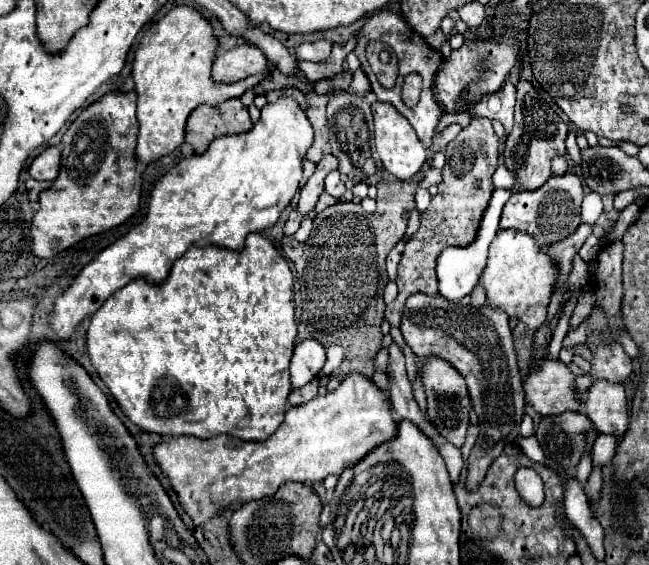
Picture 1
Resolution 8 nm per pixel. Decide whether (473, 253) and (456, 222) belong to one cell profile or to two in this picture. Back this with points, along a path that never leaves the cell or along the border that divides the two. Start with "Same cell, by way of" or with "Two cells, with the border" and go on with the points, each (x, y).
Two cells, with the border (442, 254), (443, 249), (448, 248), (448, 246), (467, 246), (471, 244), (472, 240), (476, 237), (483, 213)

